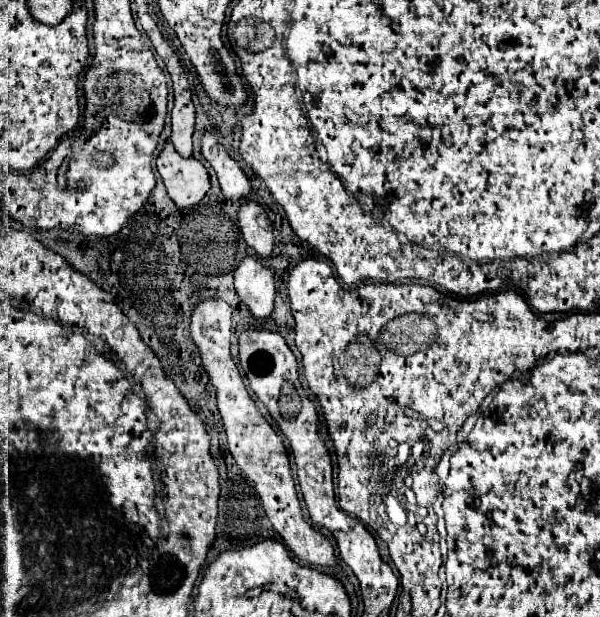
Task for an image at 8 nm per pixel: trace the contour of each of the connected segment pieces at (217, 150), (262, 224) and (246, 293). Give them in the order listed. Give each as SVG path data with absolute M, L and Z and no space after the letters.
M213 133L201 135L201 153L205 161L215 169L215 175L219 179L221 191L231 201L243 201L251 193L251 183L237 165L237 161L225 151L223 145L217 143L217 137Z
M245 201L239 211L239 229L243 233L245 243L261 257L269 259L273 251L273 227L263 211L253 201Z
M245 257L235 269L235 291L255 319L269 319L275 297L275 281L271 267L259 263L253 257Z

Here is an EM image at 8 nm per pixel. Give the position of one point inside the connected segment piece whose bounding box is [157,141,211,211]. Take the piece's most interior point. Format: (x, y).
(187, 182)

